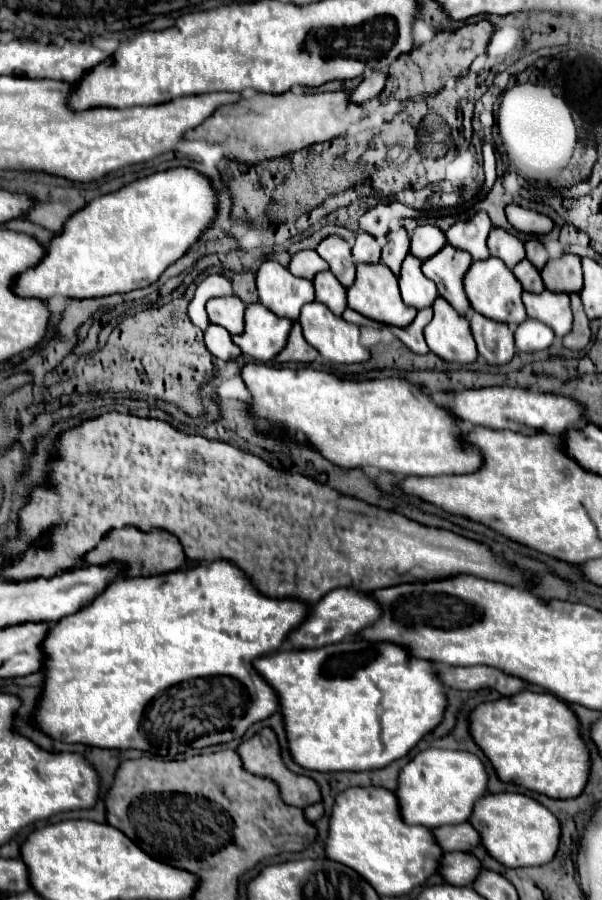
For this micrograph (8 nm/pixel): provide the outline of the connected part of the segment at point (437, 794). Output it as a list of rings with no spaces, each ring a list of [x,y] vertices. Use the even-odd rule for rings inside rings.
[[[428,748],[418,752],[400,770],[394,794],[400,802],[400,818],[406,824],[420,824],[426,828],[462,824],[472,814],[474,802],[486,794],[486,772],[482,762],[470,752]]]

